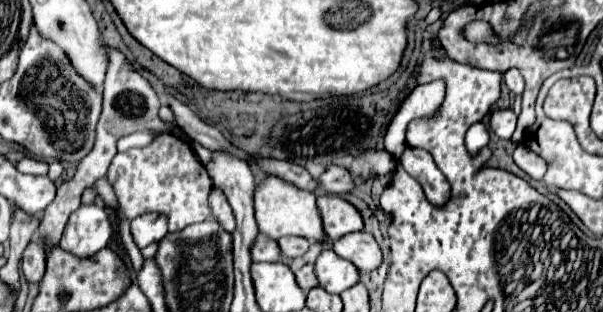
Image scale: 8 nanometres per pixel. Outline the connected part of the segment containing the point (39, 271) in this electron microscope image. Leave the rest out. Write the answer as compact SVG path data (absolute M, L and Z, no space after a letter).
M31 240L29 246L25 248L23 260L21 260L21 270L27 278L27 282L41 282L45 274L45 248L39 240Z

